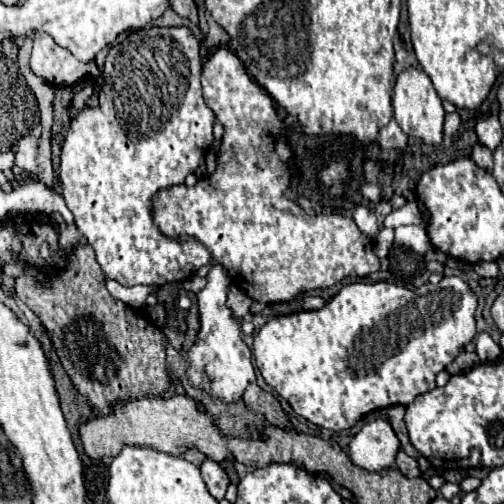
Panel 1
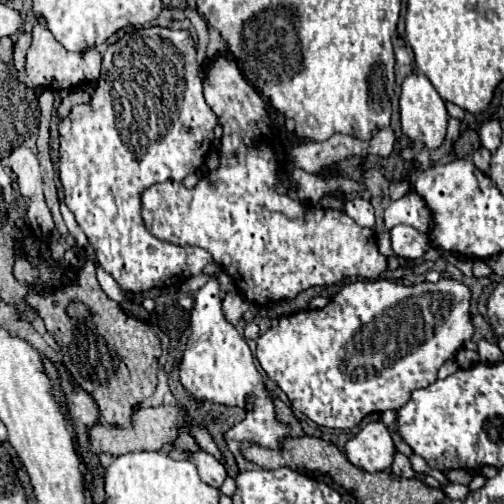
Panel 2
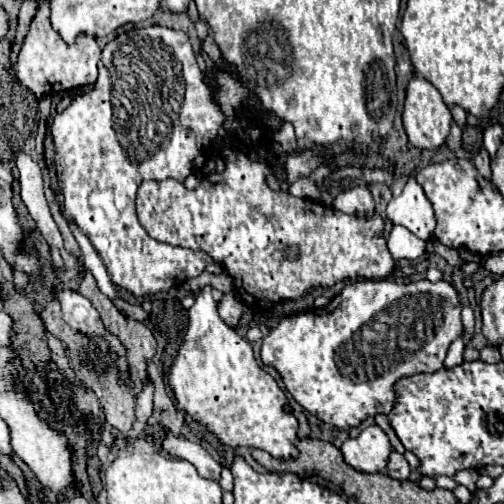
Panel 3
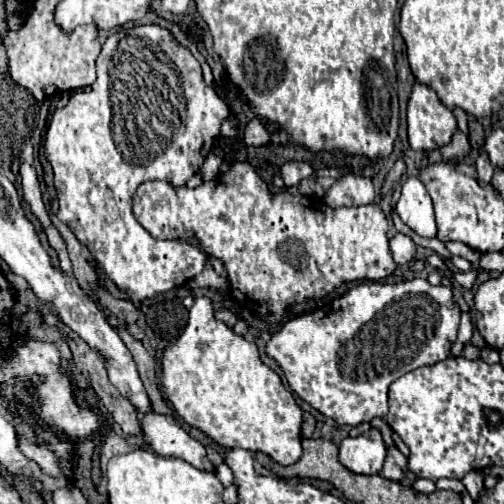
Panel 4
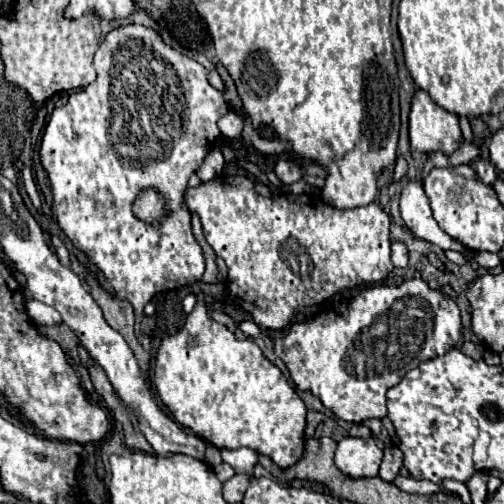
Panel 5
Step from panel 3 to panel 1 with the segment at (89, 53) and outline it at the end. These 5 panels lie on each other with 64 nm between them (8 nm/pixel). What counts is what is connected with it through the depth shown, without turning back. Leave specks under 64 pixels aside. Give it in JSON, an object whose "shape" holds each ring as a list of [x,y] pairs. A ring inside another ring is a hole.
{"shape":[[[50,34],[34,36],[34,50],[30,58],[34,74],[42,76],[54,86],[72,86],[84,76],[96,76],[98,66],[94,62],[84,64],[72,52],[54,44]]]}

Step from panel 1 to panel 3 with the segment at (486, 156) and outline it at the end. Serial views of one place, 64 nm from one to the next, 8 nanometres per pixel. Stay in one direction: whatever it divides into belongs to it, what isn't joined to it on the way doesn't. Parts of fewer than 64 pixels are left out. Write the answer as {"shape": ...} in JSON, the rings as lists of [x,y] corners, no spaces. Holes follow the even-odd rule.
{"shape":[[[480,150],[476,156],[474,156],[474,166],[478,168],[478,172],[484,176],[484,178],[490,178],[490,154],[486,150]]]}

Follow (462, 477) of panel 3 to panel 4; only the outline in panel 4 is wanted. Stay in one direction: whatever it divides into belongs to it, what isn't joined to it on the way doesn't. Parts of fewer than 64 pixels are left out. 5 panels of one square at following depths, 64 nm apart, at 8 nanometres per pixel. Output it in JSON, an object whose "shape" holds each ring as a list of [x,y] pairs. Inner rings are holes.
{"shape":[[[472,470],[472,472],[468,472],[468,474],[462,478],[462,484],[466,486],[468,494],[470,494],[474,500],[478,500],[478,494],[484,490],[482,480],[484,480],[484,474],[482,474],[480,470]]]}

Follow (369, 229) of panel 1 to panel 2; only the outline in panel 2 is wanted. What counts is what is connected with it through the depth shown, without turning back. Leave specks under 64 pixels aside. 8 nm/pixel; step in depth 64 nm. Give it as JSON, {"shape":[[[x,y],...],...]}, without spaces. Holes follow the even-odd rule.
{"shape":[[[354,198],[350,200],[346,206],[344,206],[344,212],[360,226],[364,228],[376,228],[376,222],[374,222],[374,208],[372,204],[366,200],[366,198]]]}

